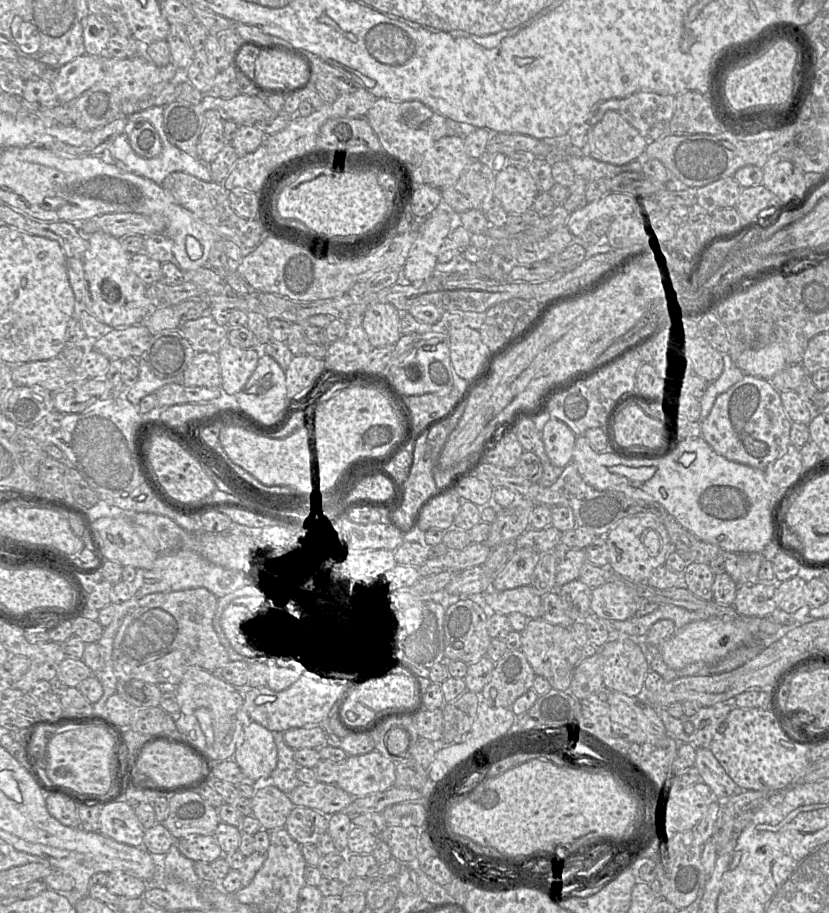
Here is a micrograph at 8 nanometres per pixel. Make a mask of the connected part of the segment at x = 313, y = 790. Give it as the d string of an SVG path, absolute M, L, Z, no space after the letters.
M322 782L299 784L288 795L294 806L308 807L326 816L344 811L354 798L338 785Z

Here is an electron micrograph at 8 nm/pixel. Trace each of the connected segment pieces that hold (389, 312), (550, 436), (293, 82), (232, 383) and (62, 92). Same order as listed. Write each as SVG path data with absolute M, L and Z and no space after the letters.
M372 304L364 313L363 328L373 348L395 346L401 337L400 312L389 304Z
M552 418L543 427L541 437L553 465L564 468L572 462L577 436L565 423Z
M266 51L257 57L254 78L270 89L293 90L308 82L308 65L286 53Z
M229 343L217 353L224 395L236 395L243 389L255 371L261 354L261 349L241 349Z
M84 54L60 67L51 85L59 103L66 104L94 86L102 75L101 56Z

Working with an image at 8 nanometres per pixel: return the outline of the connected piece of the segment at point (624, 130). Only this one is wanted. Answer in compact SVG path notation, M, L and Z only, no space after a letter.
M606 111L589 132L586 145L578 154L613 165L638 159L649 141L616 111Z

